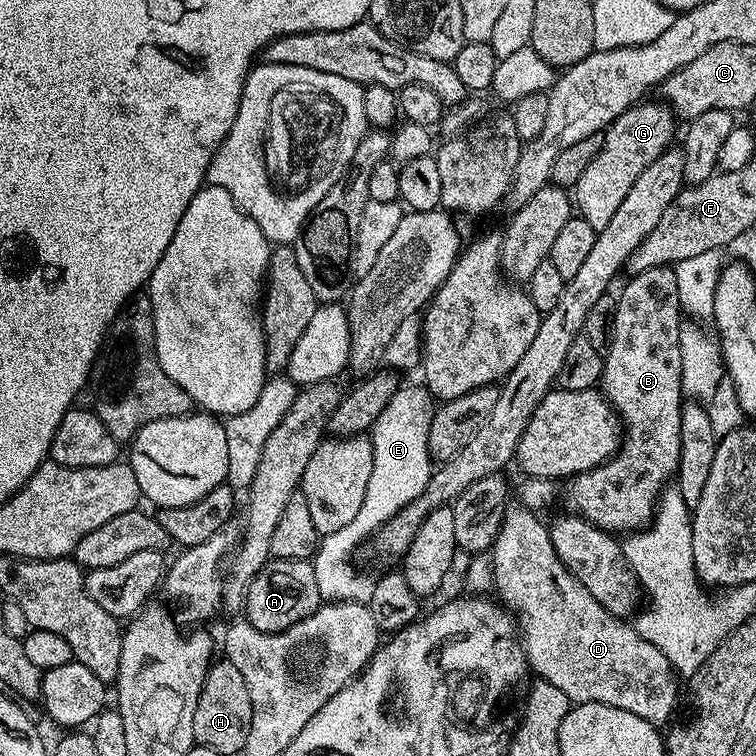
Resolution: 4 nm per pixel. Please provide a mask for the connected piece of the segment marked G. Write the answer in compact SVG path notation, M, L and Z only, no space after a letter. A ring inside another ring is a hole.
M641 102L627 108L618 118L604 129L604 141L594 154L590 166L582 170L582 178L574 186L574 208L580 217L594 229L602 229L610 217L622 206L622 198L630 194L630 186L638 182L638 174L654 162L663 152L667 152L676 136L678 117L667 103L648 104ZM576 192L576 196L575 196Z

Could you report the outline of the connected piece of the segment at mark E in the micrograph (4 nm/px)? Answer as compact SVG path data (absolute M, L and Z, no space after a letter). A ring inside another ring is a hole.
M400 386L372 424L370 439L374 450L374 471L370 473L370 486L366 486L366 498L362 498L362 506L358 509L354 522L323 537L316 545L316 555L311 559L314 582L318 582L321 601L353 600L355 604L367 604L374 594L376 580L373 577L356 576L356 568L352 565L352 551L356 544L383 528L405 506L414 502L414 498L418 498L422 490L426 490L434 471L433 461L428 454L428 431L433 411L434 397L427 388Z

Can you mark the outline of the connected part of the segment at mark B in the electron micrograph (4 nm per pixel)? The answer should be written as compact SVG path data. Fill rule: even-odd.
M672 266L663 268L651 268L650 270L642 270L642 274L631 277L627 281L629 284L625 286L621 292L618 292L616 302L616 313L614 314L614 322L612 323L612 340L608 343L608 351L603 353L604 357L604 374L600 377L599 387L604 393L604 397L608 399L608 403L612 406L612 411L620 417L622 421L622 439L620 447L616 455L612 456L604 464L599 464L596 468L591 468L589 472L577 472L575 476L567 481L568 484L562 488L562 496L564 492L564 504L569 513L581 516L583 520L589 520L592 524L597 524L604 531L613 534L631 534L638 532L642 528L647 528L652 522L653 516L656 514L656 506L660 499L661 492L664 491L666 485L675 477L676 467L680 461L680 410L682 407L682 393L680 391L680 383L682 382L682 350L678 342L678 334L682 323L682 309L678 296L677 279L675 278L675 270Z

